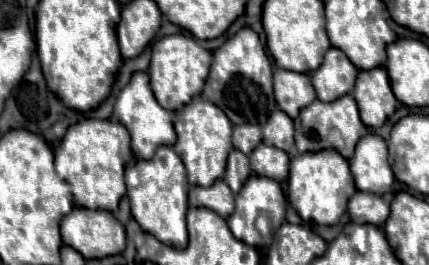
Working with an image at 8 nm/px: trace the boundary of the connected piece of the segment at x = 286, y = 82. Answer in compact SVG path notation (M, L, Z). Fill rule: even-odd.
M277 69L273 75L273 87L275 87L275 101L281 111L285 111L289 117L295 119L299 111L315 101L315 91L311 85L311 79L303 73Z

